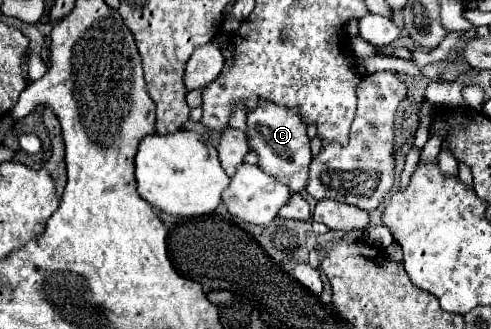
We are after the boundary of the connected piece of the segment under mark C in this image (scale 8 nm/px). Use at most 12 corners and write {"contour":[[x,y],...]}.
{"contour":[[298,111],[246,113],[258,167],[292,193],[308,183],[310,137]]}

